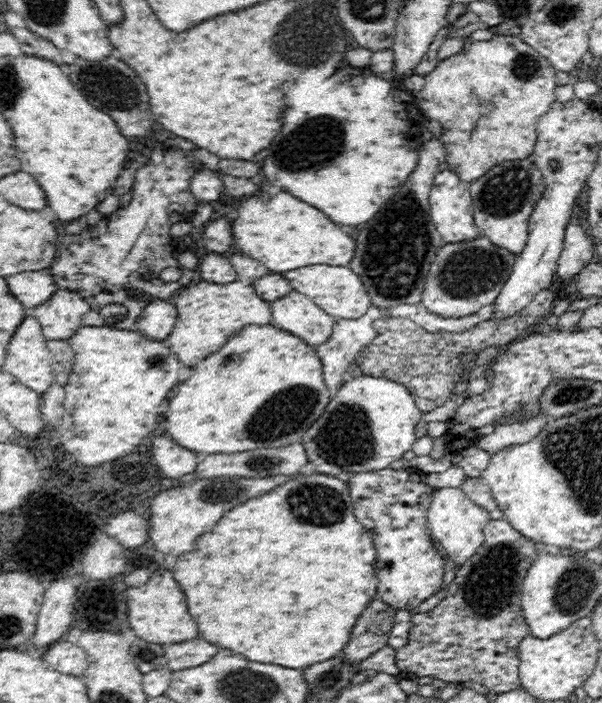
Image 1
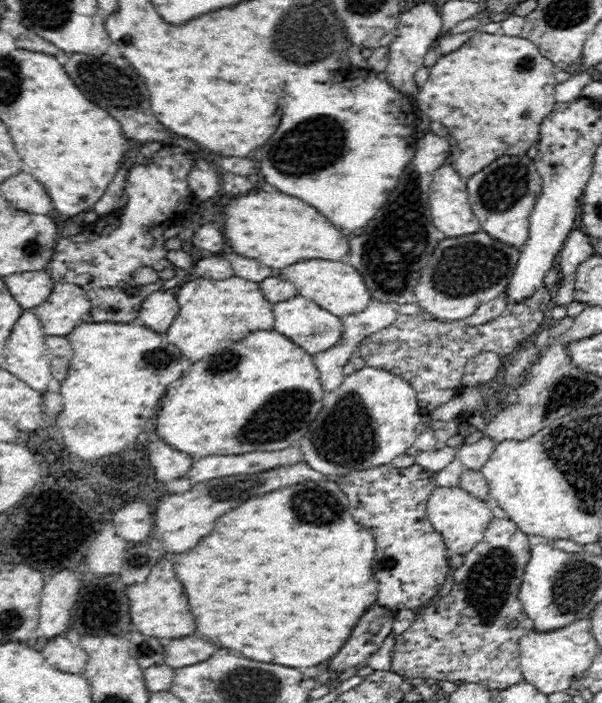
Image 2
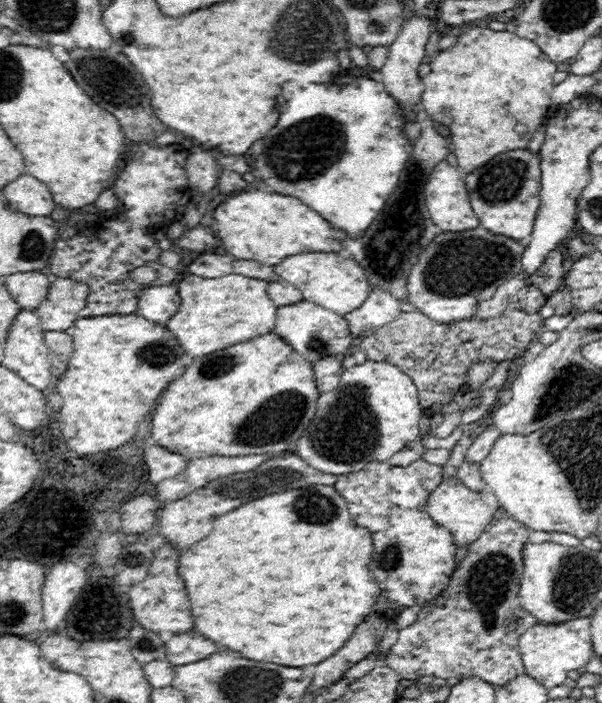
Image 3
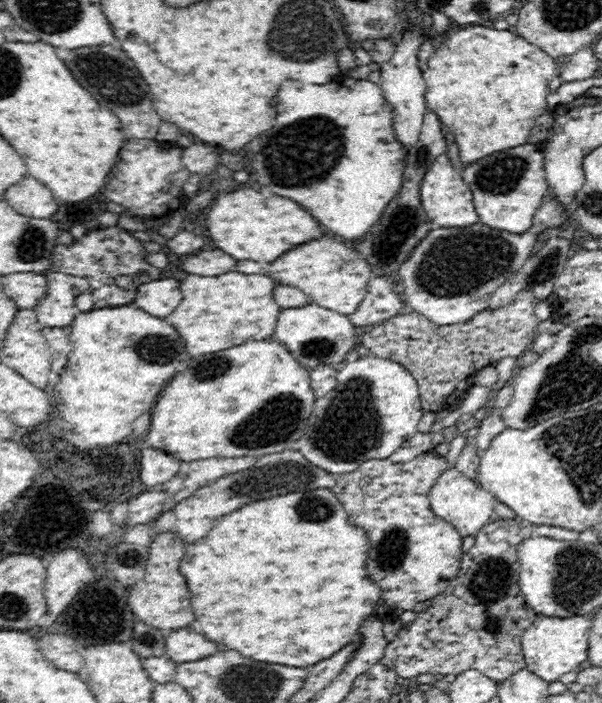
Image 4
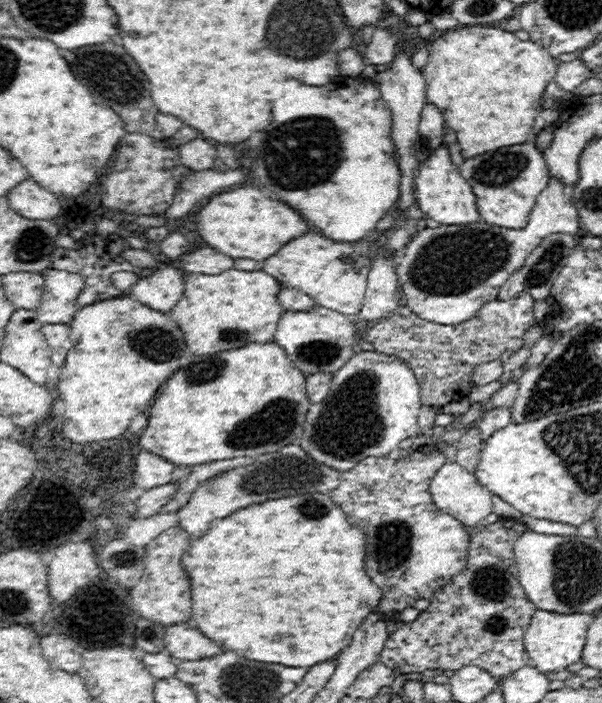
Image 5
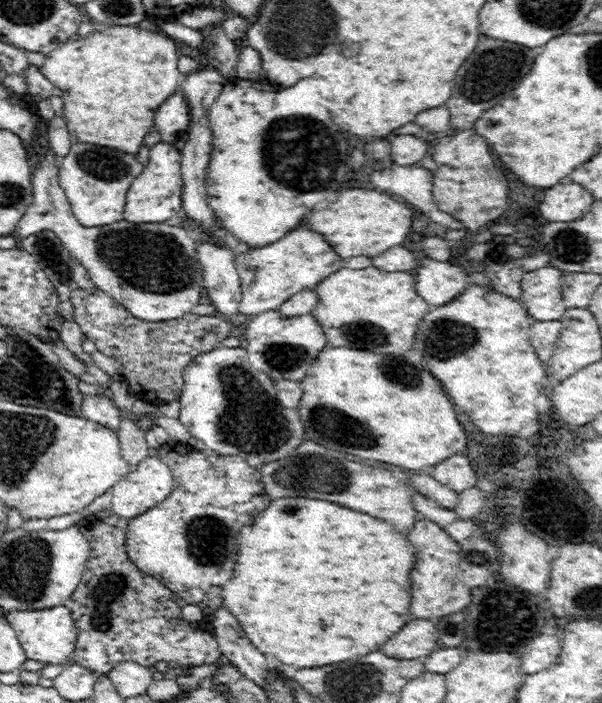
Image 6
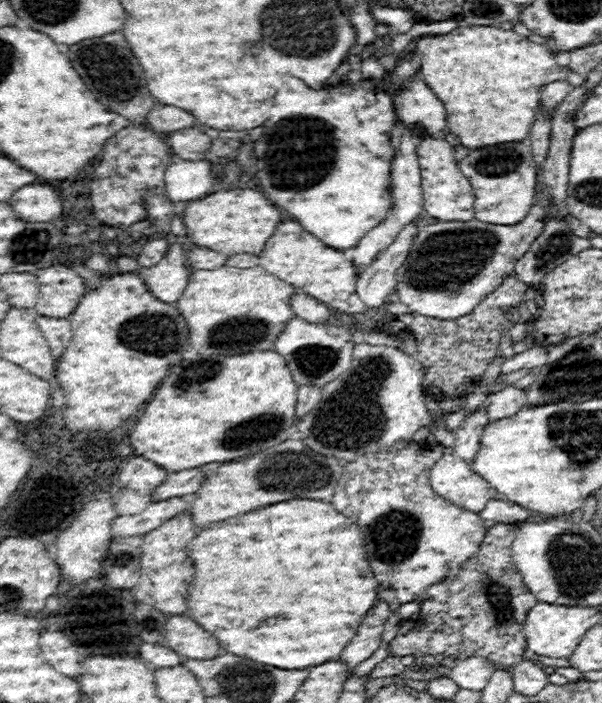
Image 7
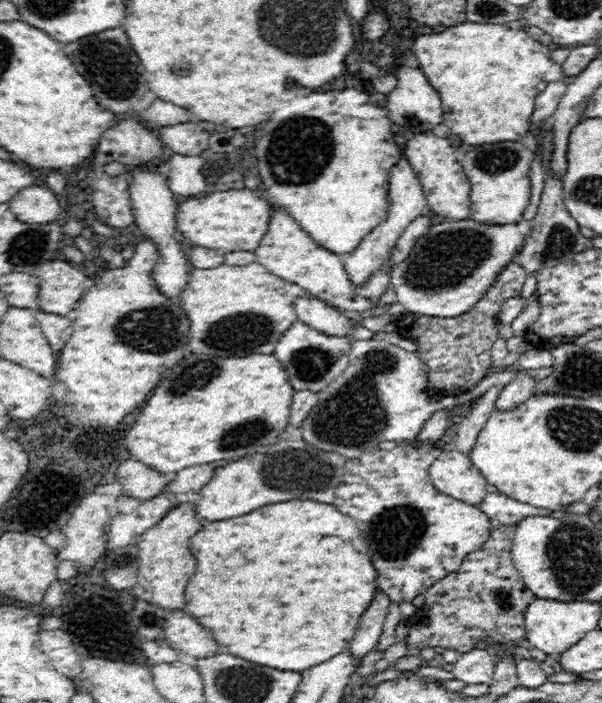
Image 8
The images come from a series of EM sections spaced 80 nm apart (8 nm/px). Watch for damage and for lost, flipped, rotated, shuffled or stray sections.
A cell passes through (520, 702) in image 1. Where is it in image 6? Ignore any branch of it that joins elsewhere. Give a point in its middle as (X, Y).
(75, 684)

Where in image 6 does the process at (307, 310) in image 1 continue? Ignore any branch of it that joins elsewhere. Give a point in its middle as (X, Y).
(283, 348)

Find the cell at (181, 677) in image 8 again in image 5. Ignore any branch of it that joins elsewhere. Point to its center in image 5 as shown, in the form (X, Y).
(176, 700)

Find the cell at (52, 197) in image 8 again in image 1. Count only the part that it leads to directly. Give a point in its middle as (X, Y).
(21, 189)

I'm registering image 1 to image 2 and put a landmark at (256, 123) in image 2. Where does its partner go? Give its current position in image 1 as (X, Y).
(256, 123)

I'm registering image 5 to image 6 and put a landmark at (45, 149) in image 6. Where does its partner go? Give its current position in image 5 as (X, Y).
(556, 149)

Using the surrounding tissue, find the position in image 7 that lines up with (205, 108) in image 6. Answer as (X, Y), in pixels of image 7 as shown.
(396, 108)

